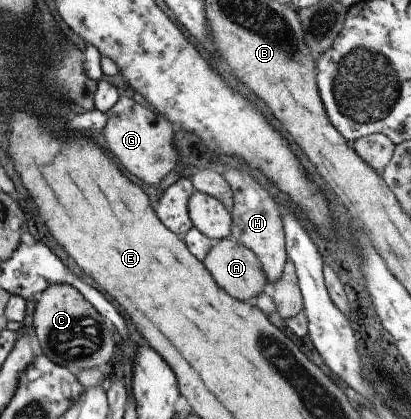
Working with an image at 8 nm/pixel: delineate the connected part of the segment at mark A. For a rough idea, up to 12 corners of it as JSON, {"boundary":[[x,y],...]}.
{"boundary":[[233,238],[216,241],[203,264],[237,300],[269,290],[257,255]]}

